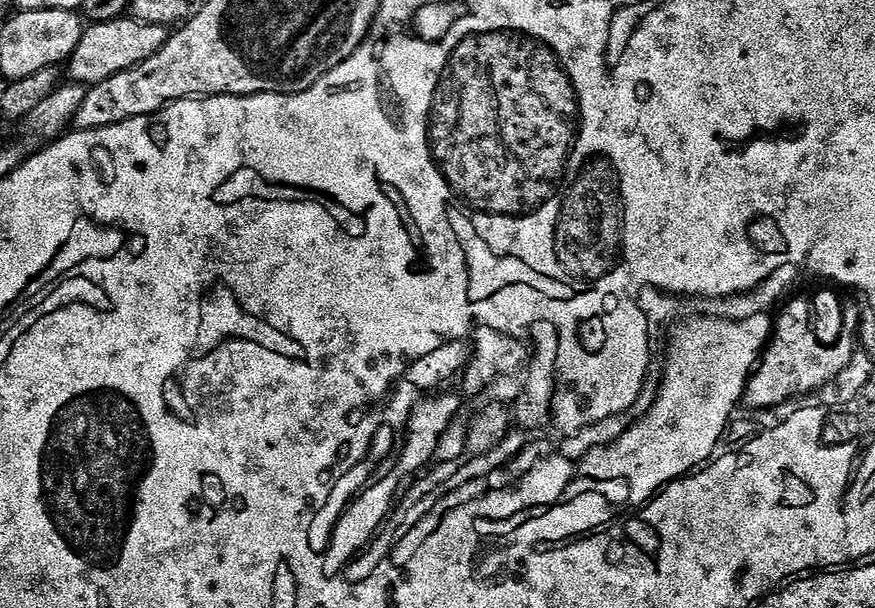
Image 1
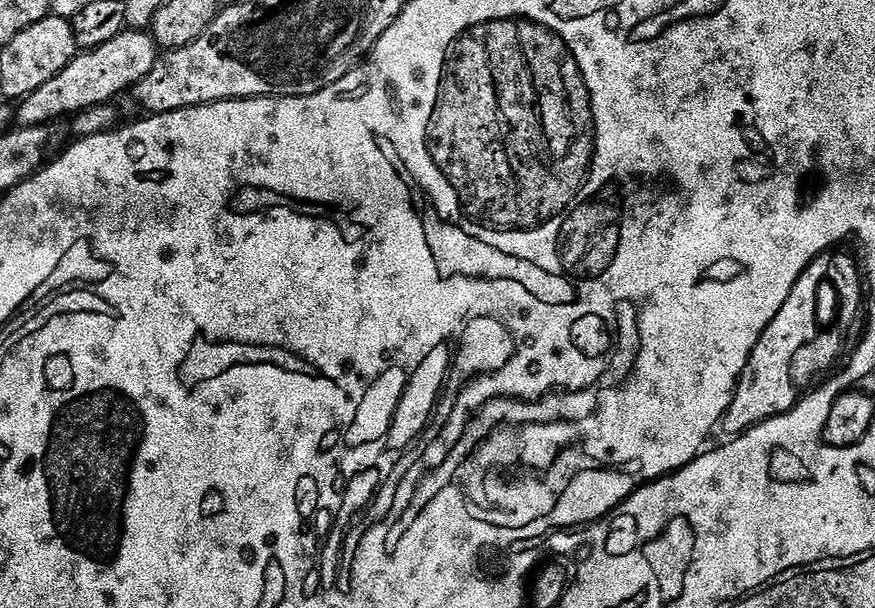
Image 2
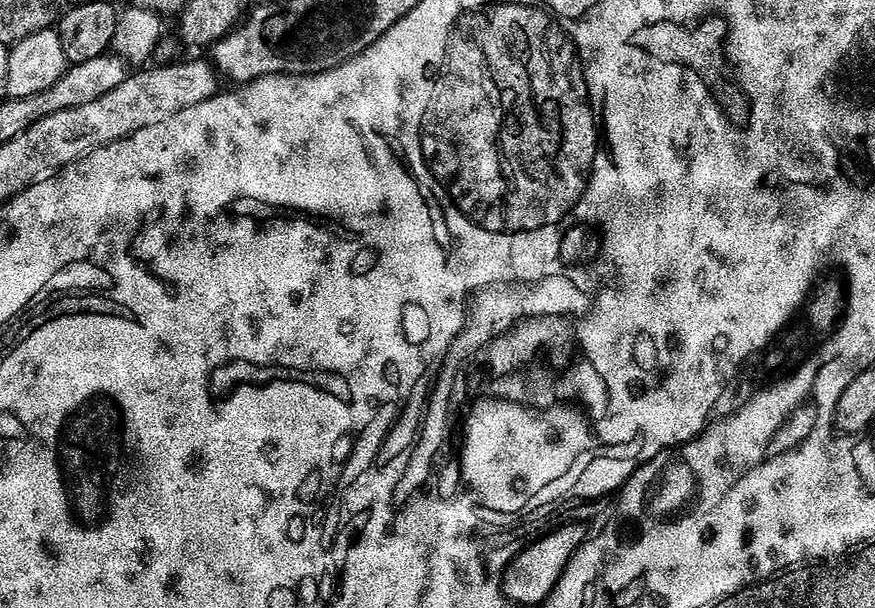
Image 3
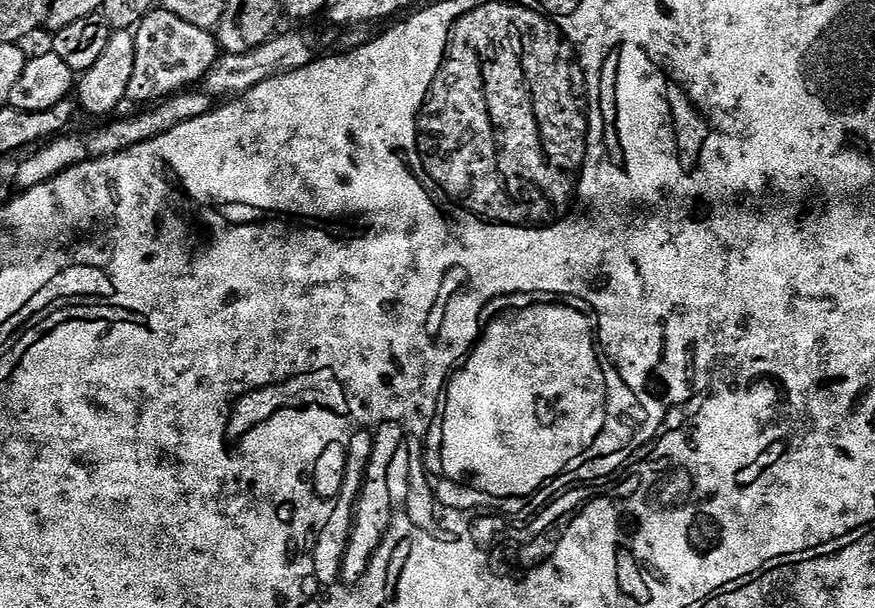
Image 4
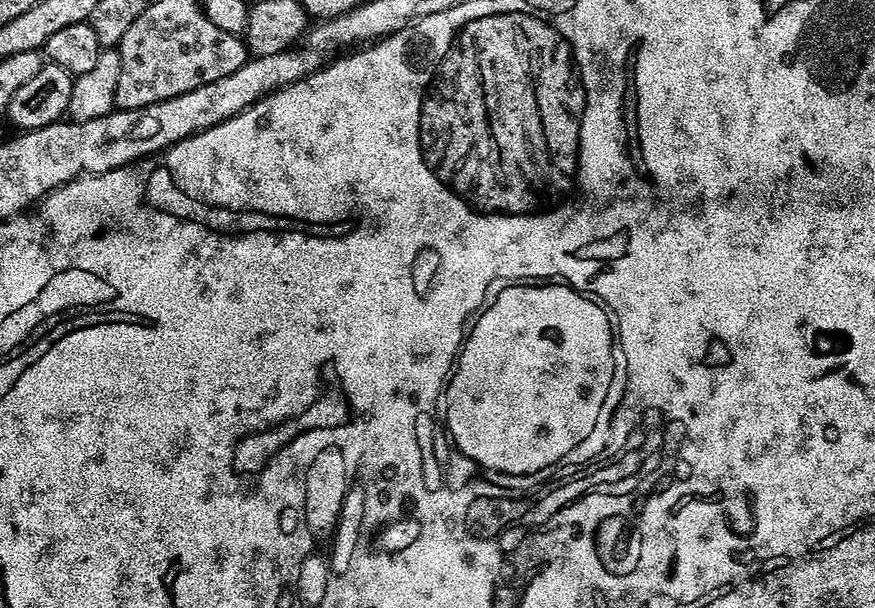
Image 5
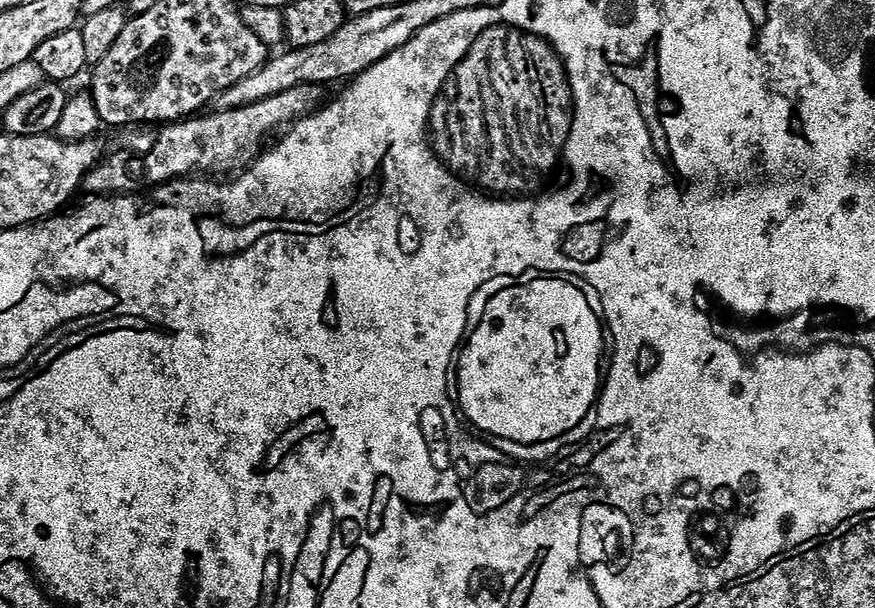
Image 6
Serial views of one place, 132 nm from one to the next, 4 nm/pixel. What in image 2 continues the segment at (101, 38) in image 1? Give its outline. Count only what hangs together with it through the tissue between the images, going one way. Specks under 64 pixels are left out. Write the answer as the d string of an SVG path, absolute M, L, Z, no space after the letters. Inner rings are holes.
M125 30L119 32L110 42L102 46L81 51L61 72L54 74L46 86L34 90L15 105L15 123L21 128L51 125L51 120L63 116L75 117L88 108L108 106L113 103L112 96L120 96L124 91L135 89L142 78L153 69L158 59L158 47L152 36L144 30Z

